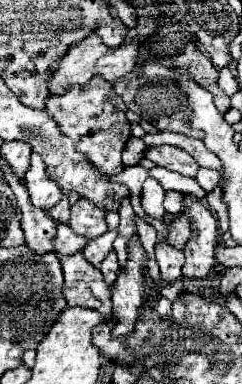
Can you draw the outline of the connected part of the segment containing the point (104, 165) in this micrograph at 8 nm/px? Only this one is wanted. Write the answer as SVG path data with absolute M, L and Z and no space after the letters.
M93 77L87 85L75 85L65 95L47 99L45 111L59 123L61 131L71 137L81 153L85 153L97 169L107 175L119 175L123 171L121 153L131 137L131 123L127 121L127 105L115 93L113 83L103 77Z

